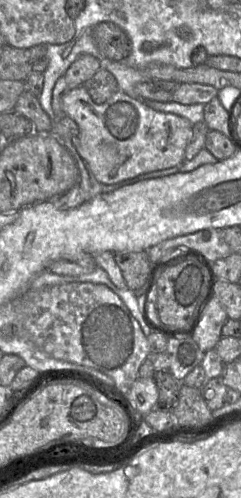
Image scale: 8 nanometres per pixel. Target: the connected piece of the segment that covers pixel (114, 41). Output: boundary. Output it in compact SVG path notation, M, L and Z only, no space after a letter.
M101 22L92 29L92 36L105 62L125 60L132 49L128 35L116 24Z

